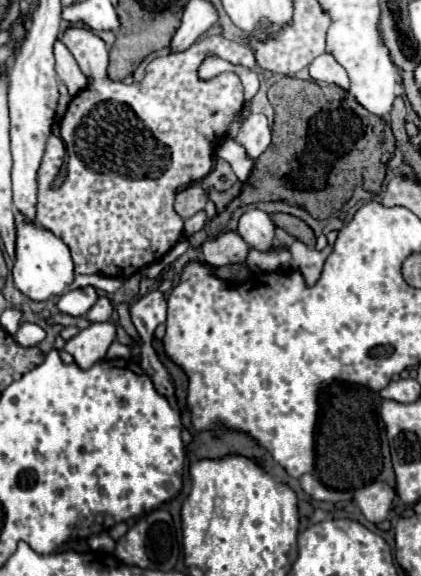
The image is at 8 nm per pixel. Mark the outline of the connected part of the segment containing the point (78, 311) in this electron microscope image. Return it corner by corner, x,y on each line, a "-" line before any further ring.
94,287
72,289
72,291
66,291
64,295
60,295
56,307
58,307
58,311
62,311
66,315
82,317
96,303
96,299
98,299
98,295
96,295

